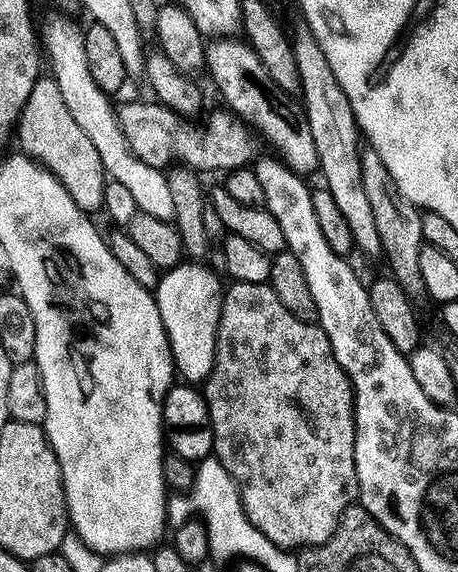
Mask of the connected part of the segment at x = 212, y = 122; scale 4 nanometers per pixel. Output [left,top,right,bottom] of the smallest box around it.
[116,100,255,172]

